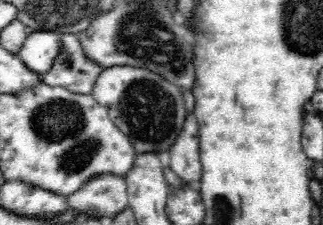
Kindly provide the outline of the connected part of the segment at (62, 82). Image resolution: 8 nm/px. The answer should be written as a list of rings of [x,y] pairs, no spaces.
[[[75,33],[61,34],[61,53],[53,64],[53,68],[43,74],[43,82],[50,87],[63,87],[71,93],[92,94],[99,73],[103,71],[85,57]]]

